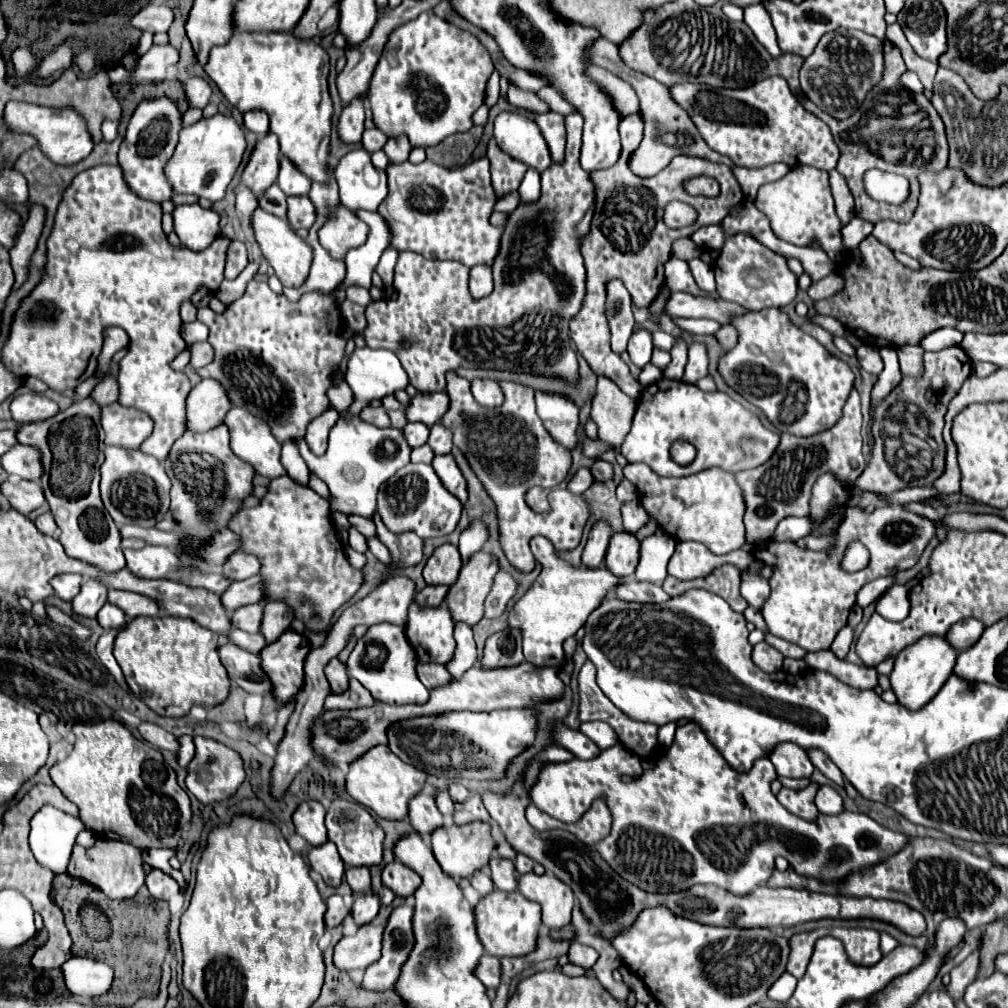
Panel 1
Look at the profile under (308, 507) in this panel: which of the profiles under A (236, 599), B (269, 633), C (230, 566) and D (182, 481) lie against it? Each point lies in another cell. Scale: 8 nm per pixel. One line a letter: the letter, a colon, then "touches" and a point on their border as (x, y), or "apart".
A: touches (263, 588)
B: touches (284, 603)
C: touches (255, 558)
D: touches (231, 517)

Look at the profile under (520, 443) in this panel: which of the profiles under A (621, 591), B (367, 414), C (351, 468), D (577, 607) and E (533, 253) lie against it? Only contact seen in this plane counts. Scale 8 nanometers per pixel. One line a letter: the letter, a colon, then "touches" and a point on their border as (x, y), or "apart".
A: apart
B: apart
C: apart
D: touches (546, 539)
E: touches (445, 378)

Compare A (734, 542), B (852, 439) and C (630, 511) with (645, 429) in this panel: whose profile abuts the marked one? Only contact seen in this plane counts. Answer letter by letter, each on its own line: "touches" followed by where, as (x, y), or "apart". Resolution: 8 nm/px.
A: touches (682, 476)
B: touches (759, 465)
C: apart

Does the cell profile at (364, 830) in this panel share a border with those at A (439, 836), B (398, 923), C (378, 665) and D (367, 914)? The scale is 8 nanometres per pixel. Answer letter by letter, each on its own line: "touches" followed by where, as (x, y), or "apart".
A: apart
B: apart
C: apart
D: apart

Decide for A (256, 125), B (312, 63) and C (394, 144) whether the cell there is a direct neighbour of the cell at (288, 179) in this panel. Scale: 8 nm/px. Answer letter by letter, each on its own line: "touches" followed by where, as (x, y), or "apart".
A: apart
B: touches (296, 167)
C: apart

